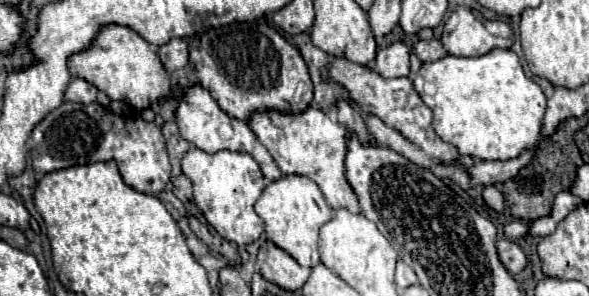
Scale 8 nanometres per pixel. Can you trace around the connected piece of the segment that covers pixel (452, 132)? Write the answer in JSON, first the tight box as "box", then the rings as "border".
{"box":[414,49,546,161],"border":[[[492,49],[480,57],[454,57],[446,55],[432,63],[422,63],[414,77],[414,87],[422,101],[434,111],[436,135],[458,147],[460,155],[470,155],[484,161],[506,161],[518,157],[524,149],[534,149],[542,139],[542,117],[546,111],[546,97],[540,85],[526,77],[518,55],[512,49]]]}

